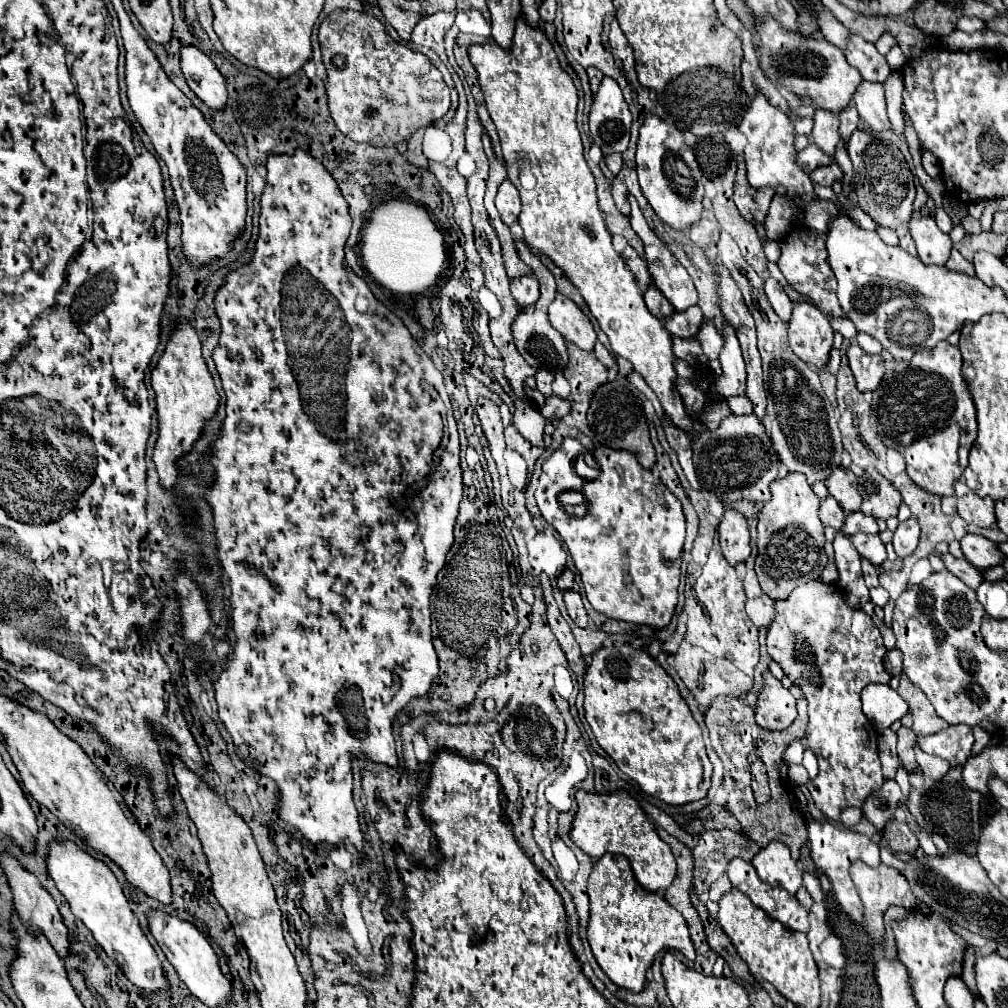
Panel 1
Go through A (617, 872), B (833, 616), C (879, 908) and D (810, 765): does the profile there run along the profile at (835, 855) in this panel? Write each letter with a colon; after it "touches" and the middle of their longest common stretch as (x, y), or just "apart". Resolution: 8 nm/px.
A: apart
B: touches (830, 820)
C: touches (854, 884)
D: apart

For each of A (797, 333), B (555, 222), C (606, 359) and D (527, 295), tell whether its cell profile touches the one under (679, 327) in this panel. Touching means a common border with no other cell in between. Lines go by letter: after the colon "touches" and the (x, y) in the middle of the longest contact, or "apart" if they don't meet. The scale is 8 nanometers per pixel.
A: apart
B: touches (664, 328)
C: apart
D: apart

